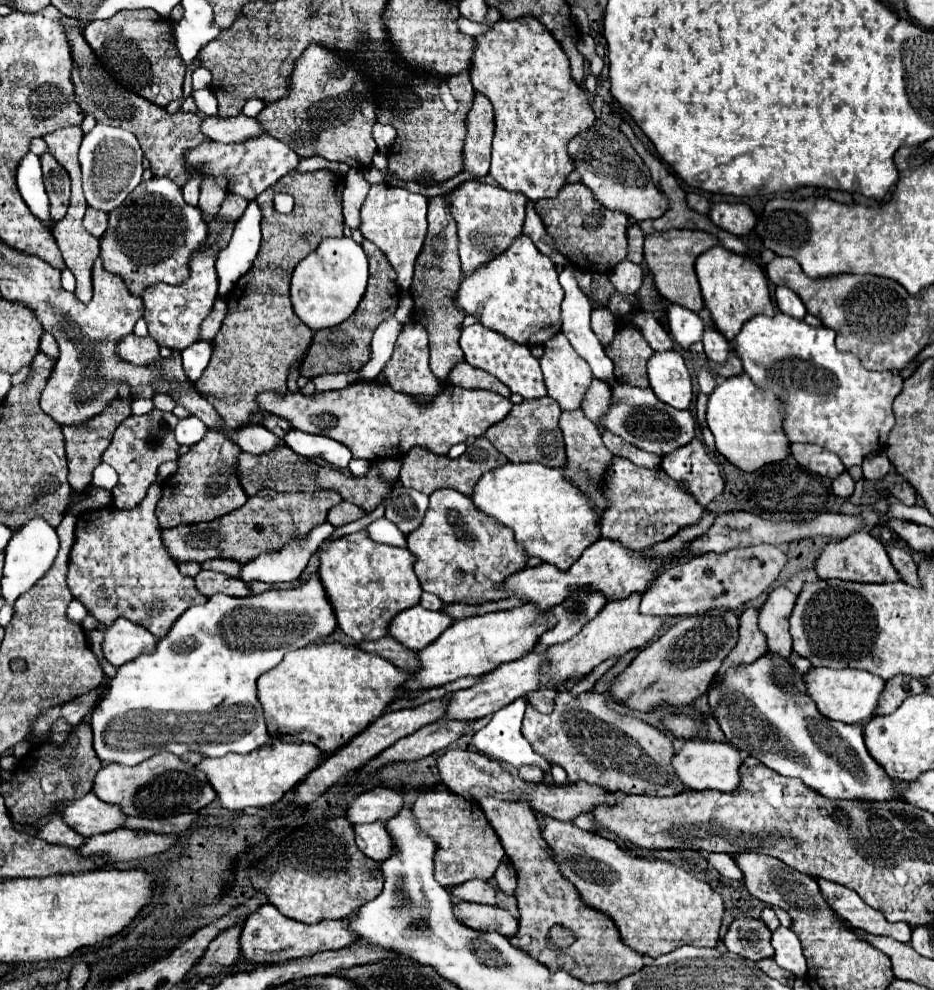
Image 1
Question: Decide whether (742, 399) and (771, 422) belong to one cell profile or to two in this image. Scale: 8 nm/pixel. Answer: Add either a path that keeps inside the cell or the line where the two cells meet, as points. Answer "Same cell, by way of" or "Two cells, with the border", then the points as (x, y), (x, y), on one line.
Same cell, by way of (739, 407)

